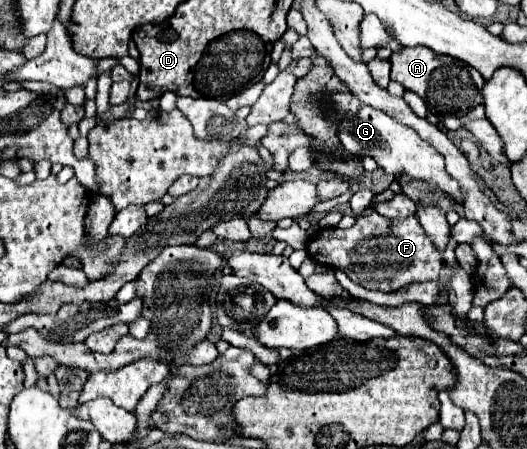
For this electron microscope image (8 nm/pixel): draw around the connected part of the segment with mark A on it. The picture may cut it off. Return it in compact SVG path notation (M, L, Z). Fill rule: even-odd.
M417 46L417 48L403 48L399 52L393 52L391 66L393 66L391 80L419 94L427 102L429 112L441 118L443 116L465 116L475 106L475 96L477 96L477 104L483 104L481 88L485 80L473 66L467 66L461 60L455 60L451 56L439 56L429 48ZM441 74L443 74L443 82L441 82Z

